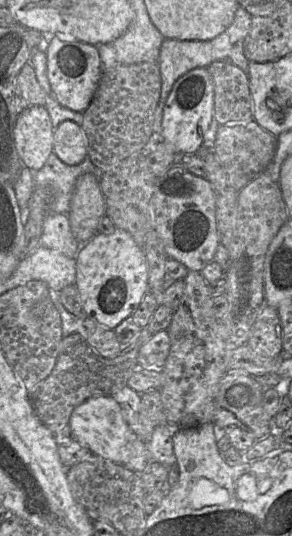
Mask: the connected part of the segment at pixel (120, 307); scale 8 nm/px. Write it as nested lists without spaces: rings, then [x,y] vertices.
[[[116,228],[111,234],[96,233],[89,241],[81,244],[75,256],[75,286],[79,292],[85,315],[101,326],[114,330],[124,319],[132,316],[144,295],[149,291],[148,269],[142,248],[130,233]]]

